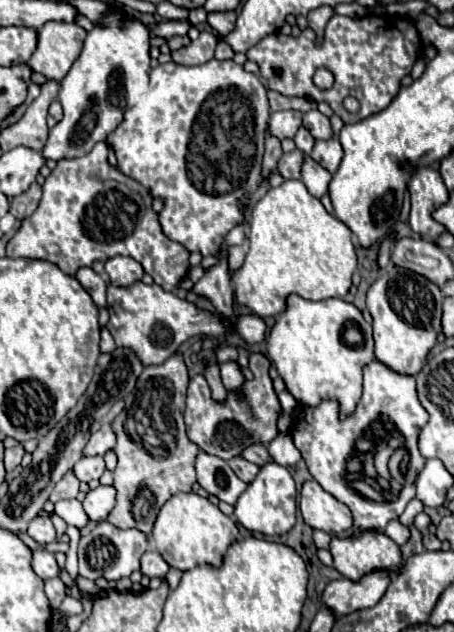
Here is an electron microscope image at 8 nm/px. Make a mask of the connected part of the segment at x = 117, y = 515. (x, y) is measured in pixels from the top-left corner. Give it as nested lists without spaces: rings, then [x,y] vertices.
[[[173,354],[169,360],[165,360],[159,366],[147,366],[141,376],[137,378],[137,386],[133,394],[125,398],[125,408],[121,414],[113,420],[113,430],[117,436],[117,446],[113,448],[117,454],[117,468],[115,468],[115,480],[113,486],[117,490],[117,504],[109,514],[109,522],[117,528],[139,528],[147,536],[151,534],[153,522],[157,518],[157,512],[161,506],[177,492],[189,492],[195,482],[195,456],[199,448],[187,438],[183,412],[185,412],[185,398],[187,398],[187,368],[183,364],[181,354]]]

